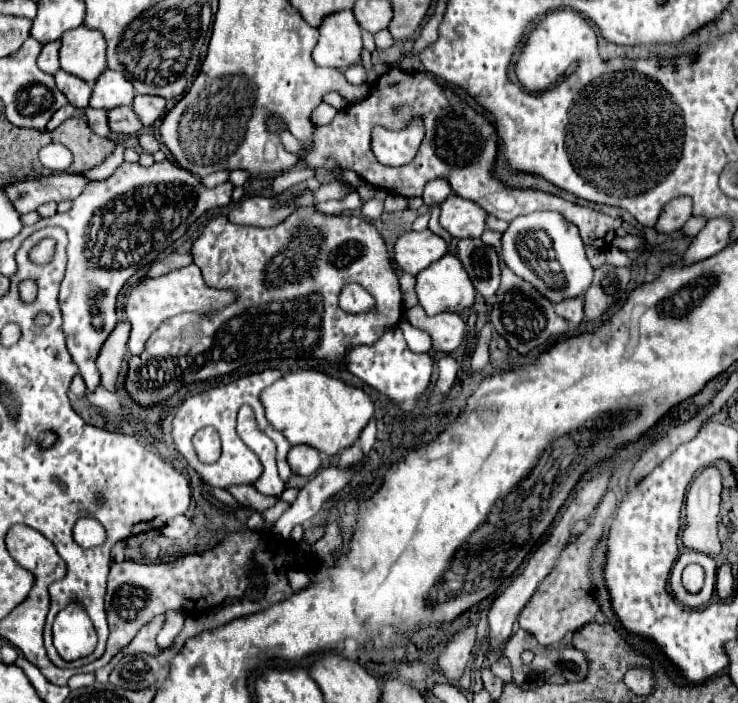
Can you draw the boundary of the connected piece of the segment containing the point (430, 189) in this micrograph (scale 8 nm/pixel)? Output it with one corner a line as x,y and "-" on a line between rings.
430,180
426,186
424,186
424,194
422,194
422,200
426,206
434,206
434,204
442,204
448,196
450,196
452,188
446,180

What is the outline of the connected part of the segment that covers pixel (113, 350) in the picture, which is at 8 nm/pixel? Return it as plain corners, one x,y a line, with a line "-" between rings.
128,322
116,324
116,328
110,332
106,342
102,344
100,354
96,356
96,366
98,366
98,372
100,372
102,386
106,390
110,390
110,392
114,392
116,376
120,372
120,364
122,364
124,354
126,354
128,332
130,332
130,324

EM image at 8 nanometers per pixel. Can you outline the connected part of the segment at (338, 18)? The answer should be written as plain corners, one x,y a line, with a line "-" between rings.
352,10
328,14
320,22
318,34
314,48
314,62
318,66
348,68
360,62
362,30
354,20

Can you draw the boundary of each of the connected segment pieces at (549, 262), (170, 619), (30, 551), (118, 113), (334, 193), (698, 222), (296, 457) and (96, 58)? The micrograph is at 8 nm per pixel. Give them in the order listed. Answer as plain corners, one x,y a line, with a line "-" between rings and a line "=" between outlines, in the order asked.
534,212
512,220
508,230
502,234
502,250
506,266
516,276
532,284
552,304
578,298
592,284
594,270
586,258
578,228
568,224
568,220
558,212
=
170,610
166,614
166,622
164,622
164,626
162,626
162,630
160,630
158,638
156,638
156,644
158,644
160,650
168,648
174,642
174,638
178,636
178,632
184,626
184,618
186,618
186,614
180,612
180,610
=
12,526
6,534
6,546
10,556
26,570
36,574
36,556
40,554
40,540
44,536
30,526
=
118,106
108,110
108,126
114,134
136,134
142,124
130,106
=
336,166
336,168
332,168
330,172
332,172
334,178
316,192
316,200
318,200
318,202
344,200
348,194
352,194
352,192
356,190
352,184
348,184
348,182
342,178
342,172
344,172
342,166
=
692,216
692,218
682,226
682,234
684,234
686,238
694,238
704,226
706,226
706,220
704,220
704,218
696,218
696,216
=
292,446
288,452
288,464
298,476
312,476
318,472
322,460
320,452
312,446
=
78,26
64,32
60,46
60,68
92,84
106,70
106,42
102,32

